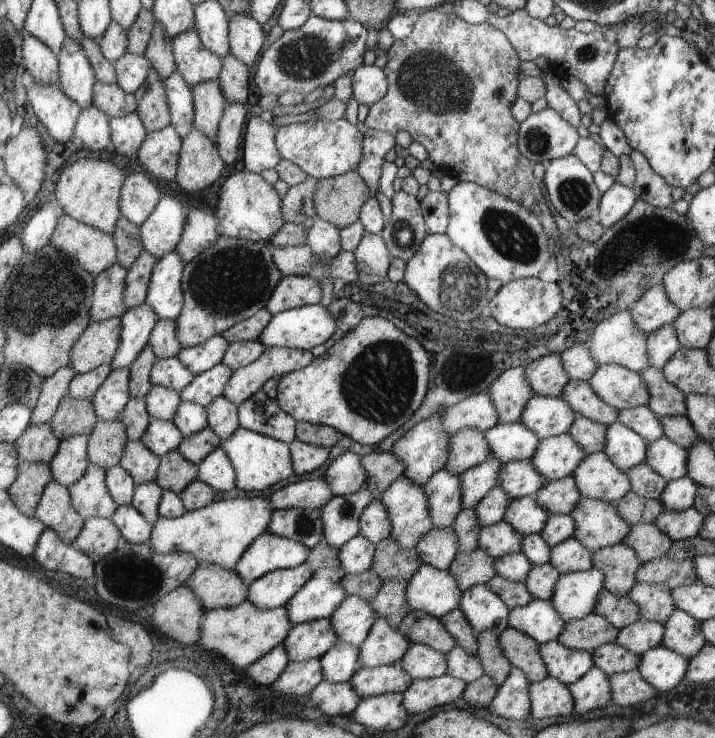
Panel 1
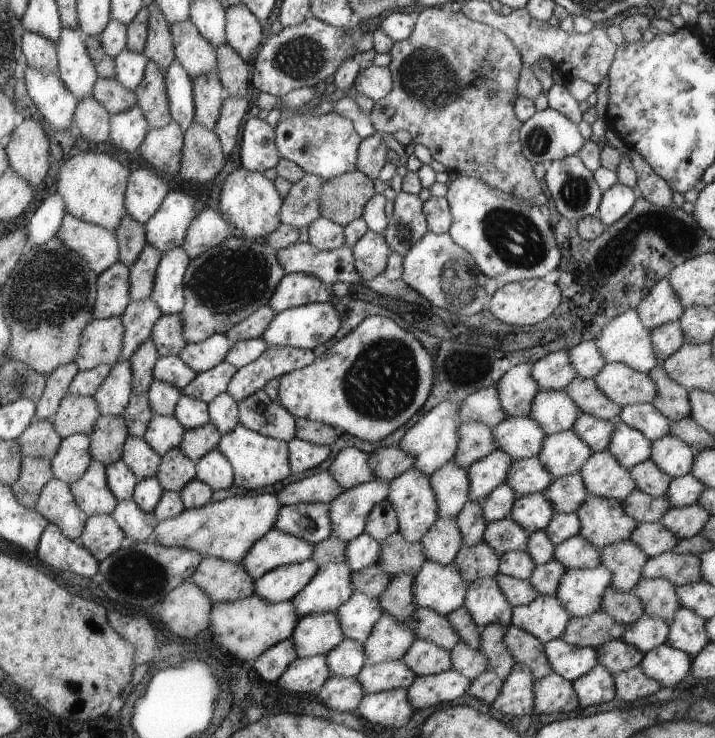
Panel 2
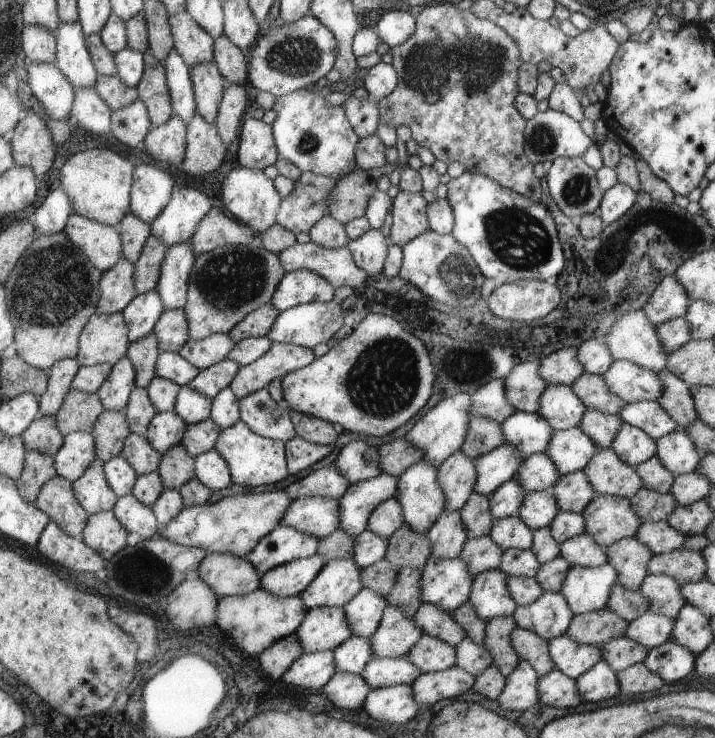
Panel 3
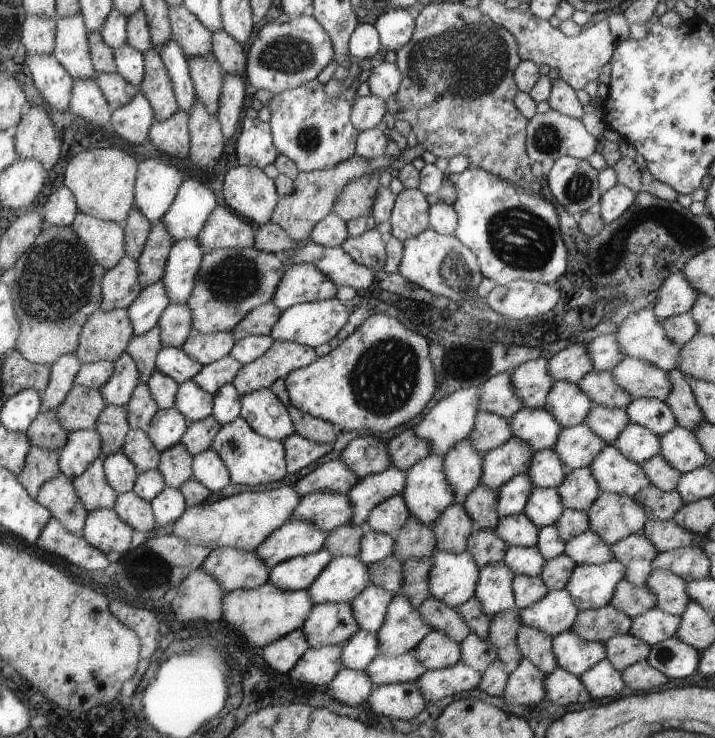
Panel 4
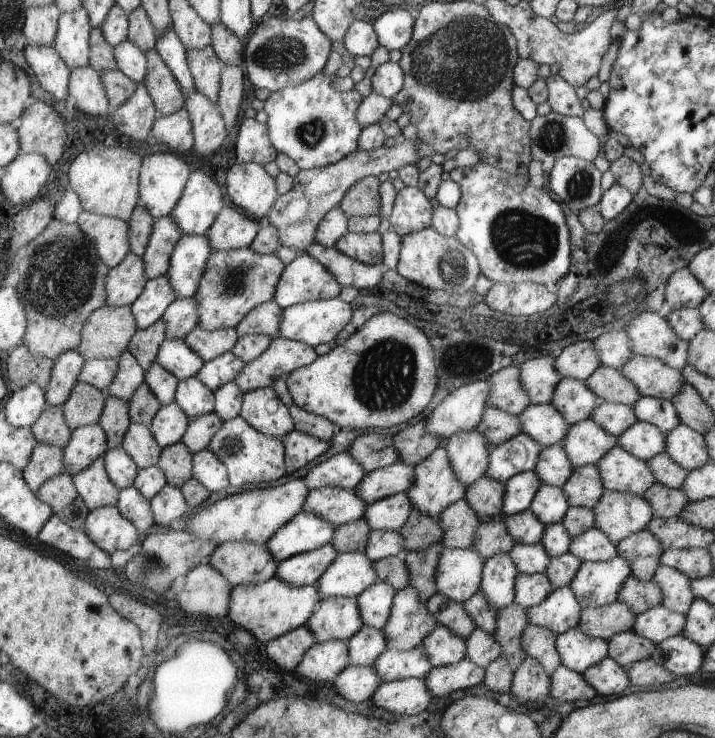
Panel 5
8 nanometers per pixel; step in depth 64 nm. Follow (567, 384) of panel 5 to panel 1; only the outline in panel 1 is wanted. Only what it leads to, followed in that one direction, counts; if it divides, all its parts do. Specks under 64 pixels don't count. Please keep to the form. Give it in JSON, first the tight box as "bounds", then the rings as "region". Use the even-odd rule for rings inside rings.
{"bounds":[520,394,577,440],"region":[[[534,394],[520,421],[542,440],[568,433],[577,416],[560,396]]]}

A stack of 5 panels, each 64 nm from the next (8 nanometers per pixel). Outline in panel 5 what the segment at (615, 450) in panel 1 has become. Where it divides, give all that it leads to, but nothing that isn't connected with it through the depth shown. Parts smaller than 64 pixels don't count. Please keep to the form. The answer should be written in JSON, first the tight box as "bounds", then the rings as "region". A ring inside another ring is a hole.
{"bounds":[617,421,668,462],"region":[[[637,421],[618,438],[619,442],[617,444],[624,451],[646,462],[650,462],[658,454],[667,451],[668,434],[643,421]]]}

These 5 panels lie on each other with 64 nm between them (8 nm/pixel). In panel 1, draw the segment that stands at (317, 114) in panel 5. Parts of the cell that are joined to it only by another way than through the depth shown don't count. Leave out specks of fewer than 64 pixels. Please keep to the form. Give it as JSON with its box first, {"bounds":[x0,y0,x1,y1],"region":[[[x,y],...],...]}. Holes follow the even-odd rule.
{"bounds":[275,118,363,180],"region":[[[345,118],[336,121],[315,119],[277,128],[275,144],[281,159],[292,162],[308,177],[324,180],[357,171],[362,157],[363,139],[357,125],[350,124]]]}

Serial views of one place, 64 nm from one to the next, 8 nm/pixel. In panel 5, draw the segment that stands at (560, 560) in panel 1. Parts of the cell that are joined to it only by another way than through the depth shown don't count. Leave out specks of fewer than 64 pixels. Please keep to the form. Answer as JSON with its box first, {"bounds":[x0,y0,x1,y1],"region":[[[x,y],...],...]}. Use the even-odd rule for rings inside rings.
{"bounds":[569,526,619,562],"region":[[[596,526],[593,527],[591,530],[588,530],[587,532],[574,537],[572,540],[572,544],[570,544],[569,552],[582,562],[608,561],[612,558],[615,558],[616,556],[619,556],[617,544],[613,544],[610,541],[610,538]]]}

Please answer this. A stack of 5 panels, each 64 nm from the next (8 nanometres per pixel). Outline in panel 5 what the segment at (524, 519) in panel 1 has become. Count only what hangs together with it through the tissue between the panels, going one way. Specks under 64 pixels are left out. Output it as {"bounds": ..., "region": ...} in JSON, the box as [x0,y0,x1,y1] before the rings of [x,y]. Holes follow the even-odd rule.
{"bounds":[530,485,571,525],"region":[[[546,485],[538,490],[530,509],[544,525],[560,523],[571,508],[566,494],[561,487]]]}

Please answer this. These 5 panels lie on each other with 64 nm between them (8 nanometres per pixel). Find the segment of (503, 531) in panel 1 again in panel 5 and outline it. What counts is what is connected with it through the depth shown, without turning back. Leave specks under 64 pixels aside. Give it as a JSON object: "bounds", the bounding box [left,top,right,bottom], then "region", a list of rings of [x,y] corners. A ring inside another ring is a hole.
{"bounds":[504,510,547,545],"region":[[[526,510],[504,518],[507,530],[516,543],[536,545],[542,541],[544,530],[547,528],[532,510]]]}

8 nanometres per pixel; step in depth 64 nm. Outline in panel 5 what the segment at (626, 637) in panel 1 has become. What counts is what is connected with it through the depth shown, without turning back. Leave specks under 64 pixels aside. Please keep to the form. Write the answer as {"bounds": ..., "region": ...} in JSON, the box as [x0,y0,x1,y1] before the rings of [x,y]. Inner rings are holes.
{"bounds":[632,604,686,644],"region":[[[661,604],[638,615],[632,632],[658,644],[672,636],[682,635],[686,622],[684,614],[670,611]]]}

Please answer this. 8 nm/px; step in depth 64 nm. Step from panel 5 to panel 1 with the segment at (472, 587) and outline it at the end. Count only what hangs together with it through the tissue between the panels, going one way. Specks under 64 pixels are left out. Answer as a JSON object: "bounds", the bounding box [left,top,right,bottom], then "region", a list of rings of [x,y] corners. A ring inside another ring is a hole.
{"bounds":[407,563,463,619],"region":[[[423,563],[415,577],[408,581],[407,602],[411,611],[421,611],[442,619],[459,609],[463,591],[449,572]]]}

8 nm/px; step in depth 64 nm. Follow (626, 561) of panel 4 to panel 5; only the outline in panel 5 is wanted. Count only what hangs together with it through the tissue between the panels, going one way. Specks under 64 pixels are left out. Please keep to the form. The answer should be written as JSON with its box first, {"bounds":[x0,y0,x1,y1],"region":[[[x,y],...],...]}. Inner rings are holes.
{"bounds":[617,529,665,581],"region":[[[647,529],[639,533],[632,534],[631,537],[624,538],[617,544],[618,555],[632,562],[633,576],[642,581],[652,581],[656,570],[660,565],[660,556],[665,552],[662,542],[651,534]]]}

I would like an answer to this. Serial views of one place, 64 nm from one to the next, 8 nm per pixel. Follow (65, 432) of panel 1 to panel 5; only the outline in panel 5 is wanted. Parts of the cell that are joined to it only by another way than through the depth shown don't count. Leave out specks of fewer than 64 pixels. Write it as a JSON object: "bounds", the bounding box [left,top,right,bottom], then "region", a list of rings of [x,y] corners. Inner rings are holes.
{"bounds":[61,383,109,430],"region":[[[78,383],[68,401],[61,406],[65,412],[68,426],[72,430],[98,423],[106,409],[109,391],[99,390],[87,383]]]}

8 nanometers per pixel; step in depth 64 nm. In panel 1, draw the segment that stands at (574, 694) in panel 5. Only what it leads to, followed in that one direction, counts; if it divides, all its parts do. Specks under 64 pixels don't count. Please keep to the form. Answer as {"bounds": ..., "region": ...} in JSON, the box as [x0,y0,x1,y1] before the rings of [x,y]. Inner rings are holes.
{"bounds":[530,676,575,719],"region":[[[548,676],[530,687],[532,719],[570,715],[575,709],[575,698],[570,686],[560,679]]]}

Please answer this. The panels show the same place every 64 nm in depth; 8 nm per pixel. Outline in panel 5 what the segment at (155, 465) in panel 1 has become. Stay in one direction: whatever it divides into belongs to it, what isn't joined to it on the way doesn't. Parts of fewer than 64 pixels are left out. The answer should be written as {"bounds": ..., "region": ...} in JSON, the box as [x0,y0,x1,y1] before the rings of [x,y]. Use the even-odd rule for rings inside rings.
{"bounds":[121,423,162,469],"region":[[[132,423],[124,436],[121,448],[134,460],[137,468],[146,469],[157,465],[162,448],[150,426]]]}

